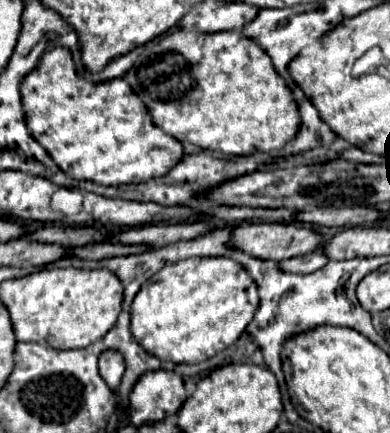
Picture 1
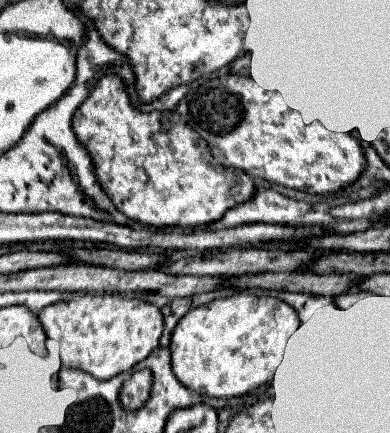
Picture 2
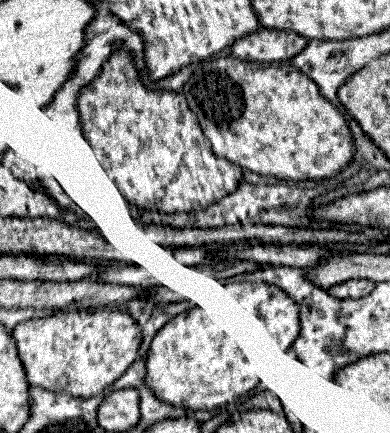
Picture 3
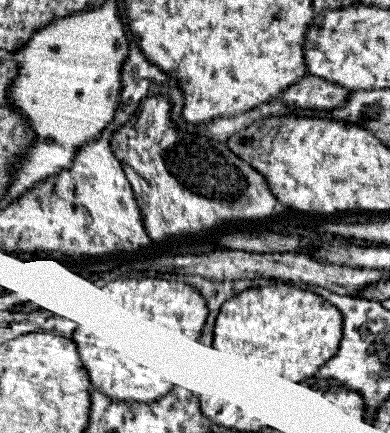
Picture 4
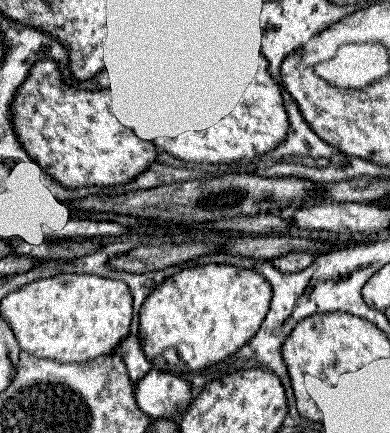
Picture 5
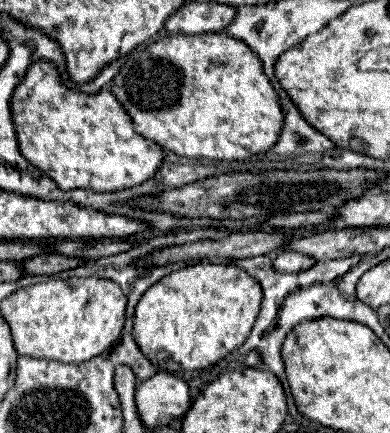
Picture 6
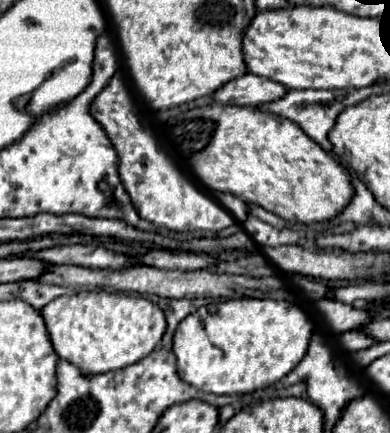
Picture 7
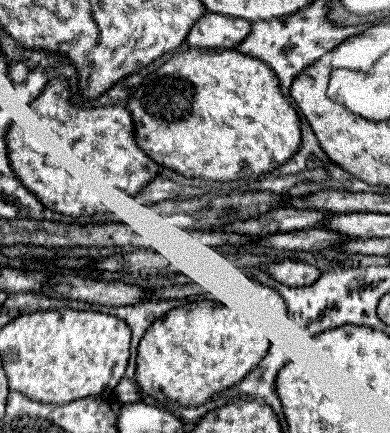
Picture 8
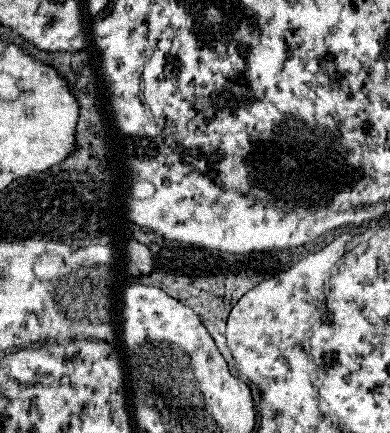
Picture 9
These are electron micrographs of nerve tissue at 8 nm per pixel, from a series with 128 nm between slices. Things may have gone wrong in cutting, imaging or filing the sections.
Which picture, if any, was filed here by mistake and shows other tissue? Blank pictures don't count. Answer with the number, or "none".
9

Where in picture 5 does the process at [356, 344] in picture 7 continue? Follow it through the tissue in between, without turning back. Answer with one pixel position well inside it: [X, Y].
[292, 262]

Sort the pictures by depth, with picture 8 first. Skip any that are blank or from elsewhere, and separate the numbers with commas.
8, 5, 6, 1, 3, 2, 7, 4

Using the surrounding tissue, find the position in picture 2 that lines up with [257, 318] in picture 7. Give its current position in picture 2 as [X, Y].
[263, 316]

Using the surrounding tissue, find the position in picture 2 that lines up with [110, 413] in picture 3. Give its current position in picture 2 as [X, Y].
[127, 395]

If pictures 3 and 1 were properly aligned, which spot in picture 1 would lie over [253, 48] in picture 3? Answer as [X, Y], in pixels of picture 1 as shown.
[214, 24]

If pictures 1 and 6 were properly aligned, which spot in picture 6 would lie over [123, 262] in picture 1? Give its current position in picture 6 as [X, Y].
[129, 271]

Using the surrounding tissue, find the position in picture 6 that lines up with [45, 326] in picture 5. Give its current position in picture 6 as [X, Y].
[35, 329]

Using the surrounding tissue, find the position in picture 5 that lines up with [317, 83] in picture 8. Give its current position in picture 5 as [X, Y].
[296, 65]

